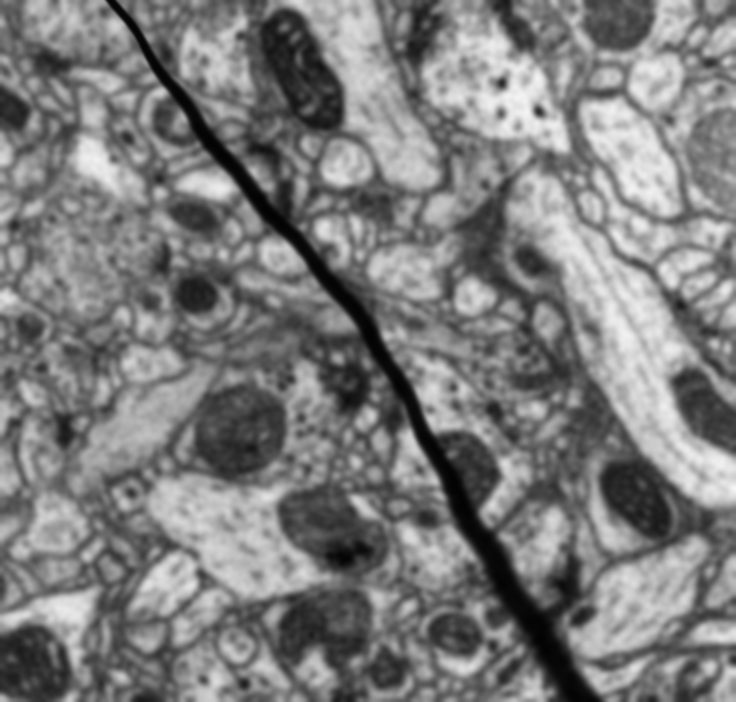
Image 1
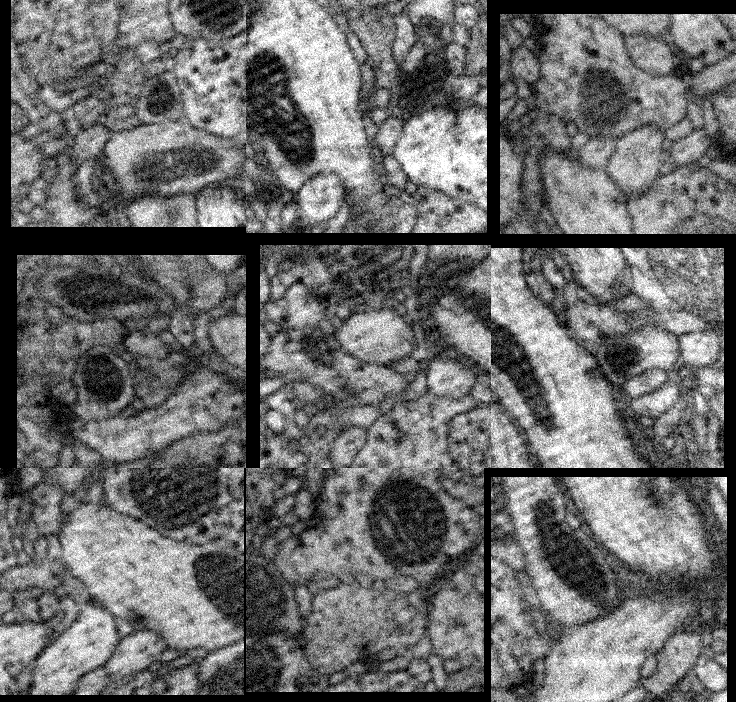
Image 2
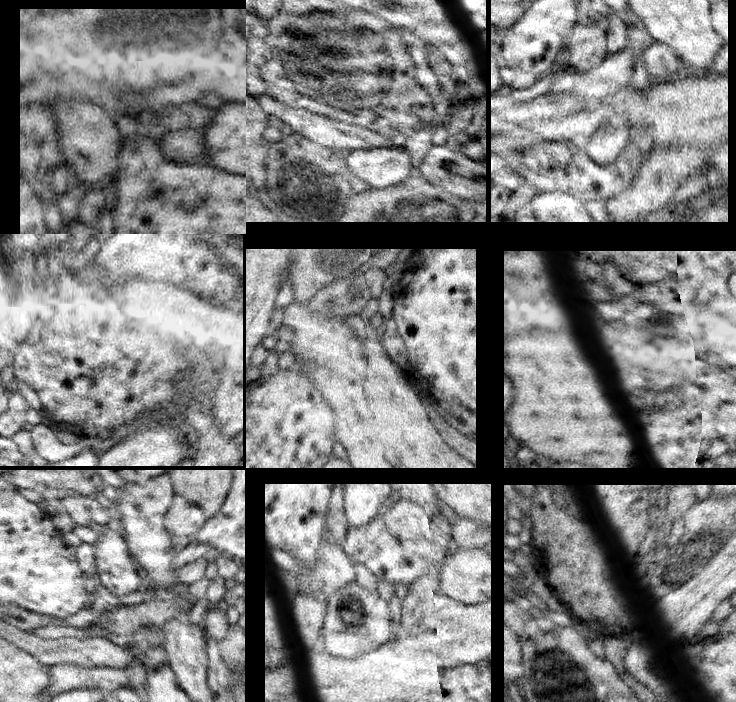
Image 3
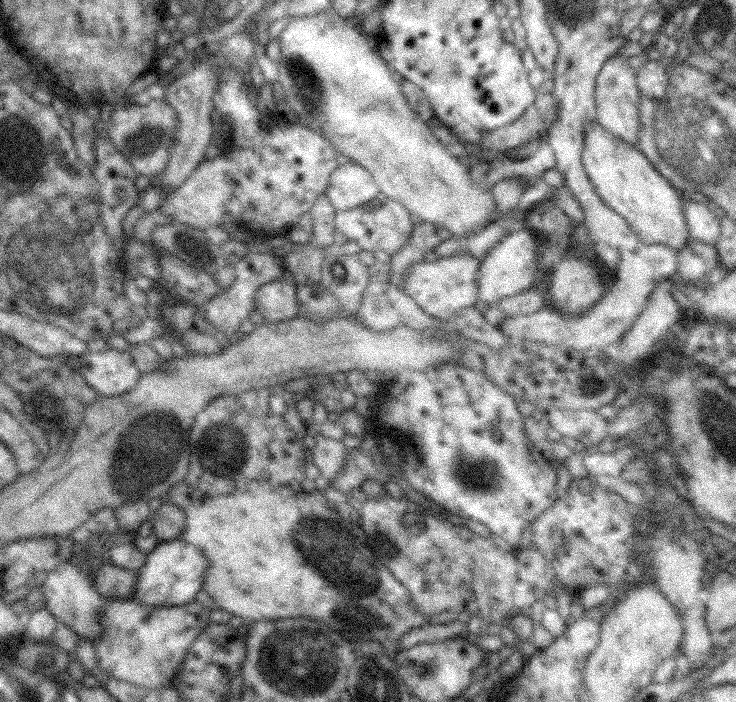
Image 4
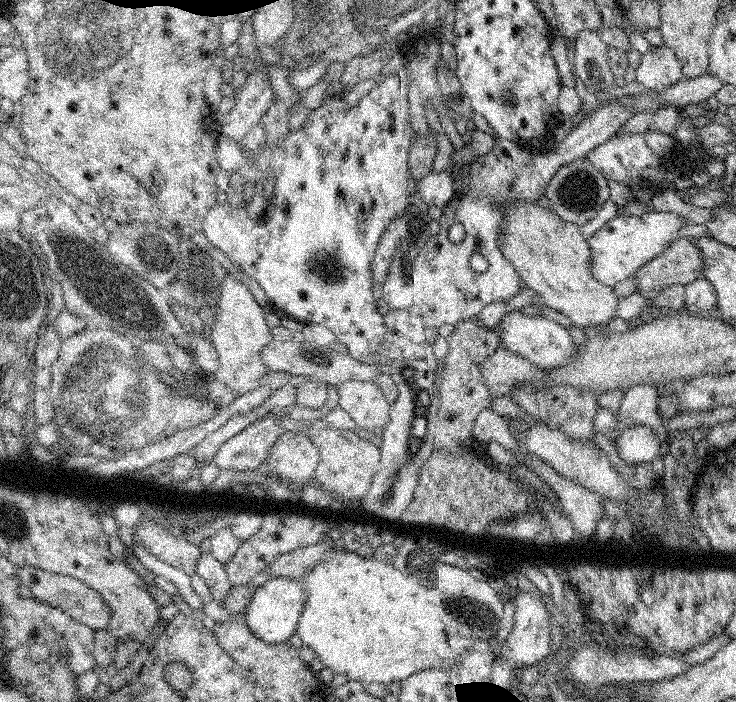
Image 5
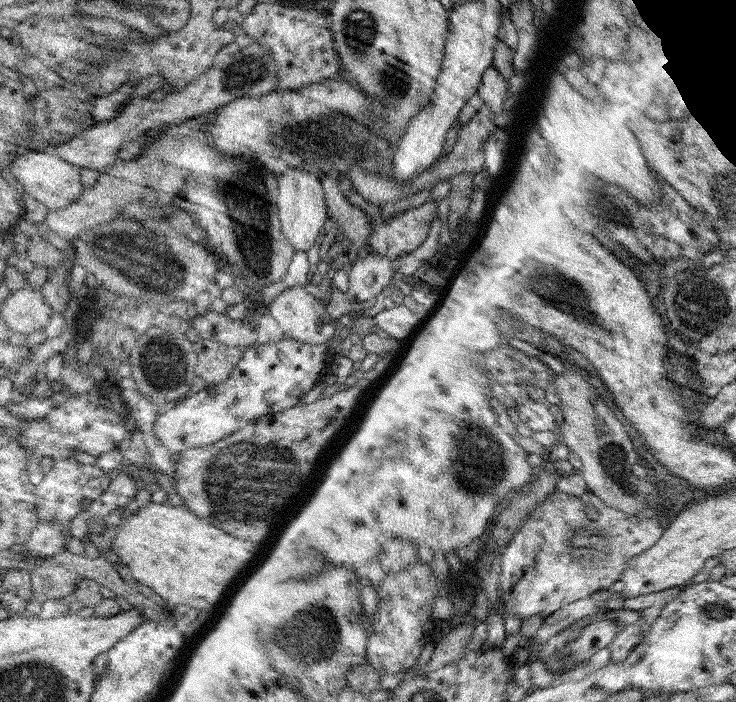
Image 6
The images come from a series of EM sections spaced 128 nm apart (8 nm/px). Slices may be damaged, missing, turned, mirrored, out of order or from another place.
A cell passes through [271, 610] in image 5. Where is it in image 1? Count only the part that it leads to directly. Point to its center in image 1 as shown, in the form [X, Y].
[170, 586]

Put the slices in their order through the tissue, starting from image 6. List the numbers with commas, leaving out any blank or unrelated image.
6, 2, 1, 4, 3, 5

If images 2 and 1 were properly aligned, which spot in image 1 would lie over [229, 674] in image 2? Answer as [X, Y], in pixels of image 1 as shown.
[314, 610]

